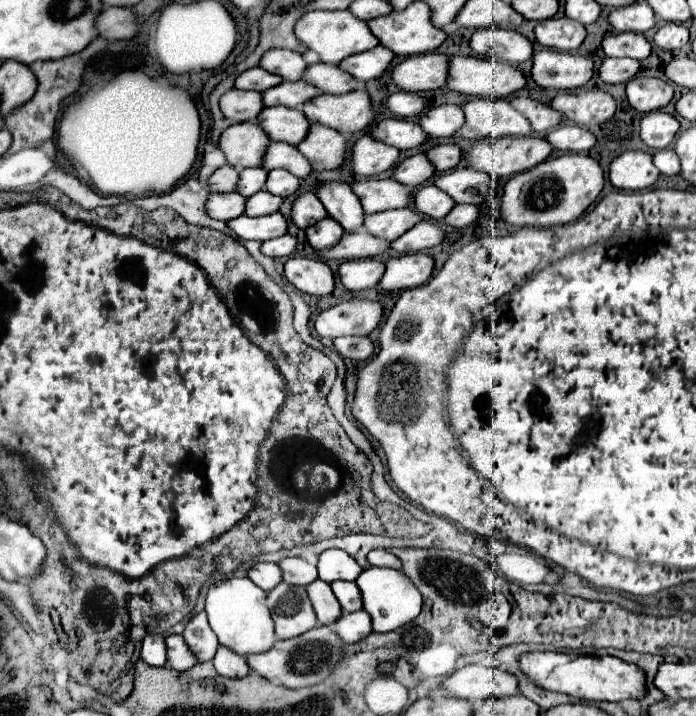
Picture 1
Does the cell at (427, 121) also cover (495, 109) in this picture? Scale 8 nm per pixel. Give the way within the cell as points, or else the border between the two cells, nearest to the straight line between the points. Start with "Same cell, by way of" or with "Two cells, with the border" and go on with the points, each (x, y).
Two cells, with the border (456, 137), (458, 130), (460, 130), (460, 128), (462, 128), (462, 126), (464, 126), (465, 124), (465, 114), (463, 111), (463, 107)

